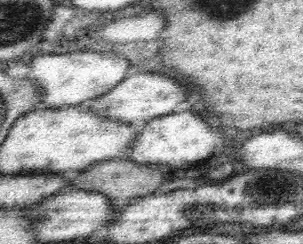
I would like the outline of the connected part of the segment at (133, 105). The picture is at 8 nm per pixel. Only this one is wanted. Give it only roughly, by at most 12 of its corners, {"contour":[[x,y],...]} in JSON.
{"contour":[[141,72],[87,102],[124,123],[152,120],[188,101],[164,74]]}

